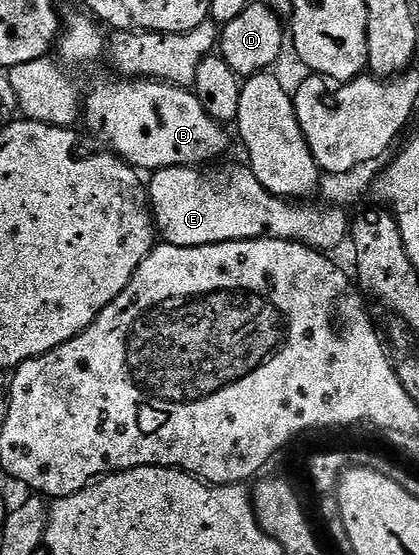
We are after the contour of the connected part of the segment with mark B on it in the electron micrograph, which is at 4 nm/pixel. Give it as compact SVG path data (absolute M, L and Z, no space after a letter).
M117 79L121 81L101 81L83 97L83 124L102 141L108 152L118 156L138 171L156 171L167 167L191 165L205 167L216 157L221 157L229 149L226 126L217 121L203 107L196 92L180 85L170 85L167 81L152 79Z

